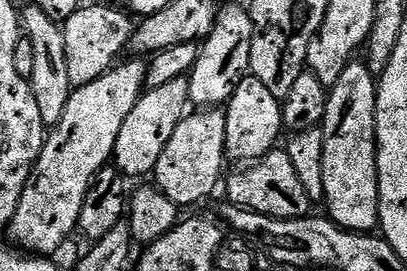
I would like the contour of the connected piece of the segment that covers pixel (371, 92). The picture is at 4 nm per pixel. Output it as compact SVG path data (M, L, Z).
M353 61L342 69L342 77L338 77L335 87L328 92L328 104L326 105L326 117L322 124L324 133L324 148L322 149L322 185L324 186L324 199L328 203L327 218L343 227L346 231L358 231L361 233L372 233L377 230L380 222L380 194L378 193L378 165L376 164L376 85L377 76L372 74L367 62Z

